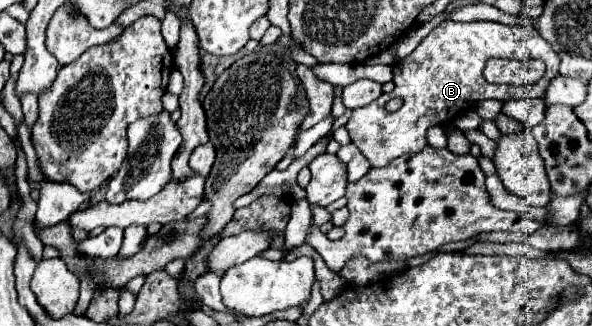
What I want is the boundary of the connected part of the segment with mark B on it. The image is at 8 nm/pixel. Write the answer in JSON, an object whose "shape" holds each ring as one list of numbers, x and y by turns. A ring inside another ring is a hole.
{"shape":[[444,20,440,22,420,44,418,48,406,56,404,60,396,62,394,68,394,84,396,88,390,93,383,93,370,106,356,108,346,122,346,128,350,132,350,140,360,148,360,152,370,160,372,166,386,166,394,158,410,152,420,152,428,142,426,142,426,130,428,126,444,126,452,122,460,112,470,108,474,102,482,98,496,98,496,100,520,100,520,98,540,98,546,84,550,82,552,76,558,74,558,54,546,44,542,36,528,24,528,26,506,26,498,22,454,22,454,20],[500,56,500,58,540,58,546,62,546,74,540,78,534,86,512,86,512,84,490,84,482,76,482,68,486,58],[400,97,404,100,402,108,396,112,388,112,386,103,394,98]]}

